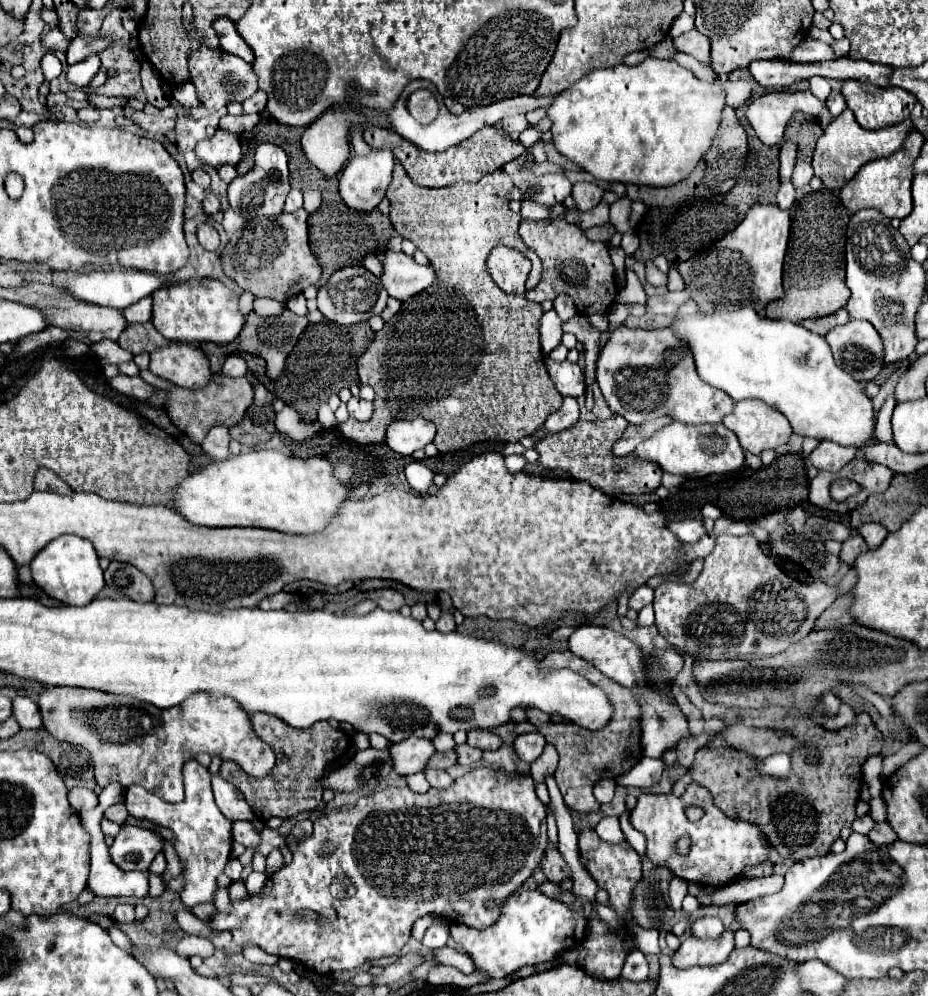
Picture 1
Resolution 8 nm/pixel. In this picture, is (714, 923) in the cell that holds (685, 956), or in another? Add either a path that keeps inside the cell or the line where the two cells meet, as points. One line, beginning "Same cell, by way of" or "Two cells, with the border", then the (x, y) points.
Two cells, with the border (688, 934), (694, 936), (696, 939), (706, 940), (718, 938), (724, 931)

